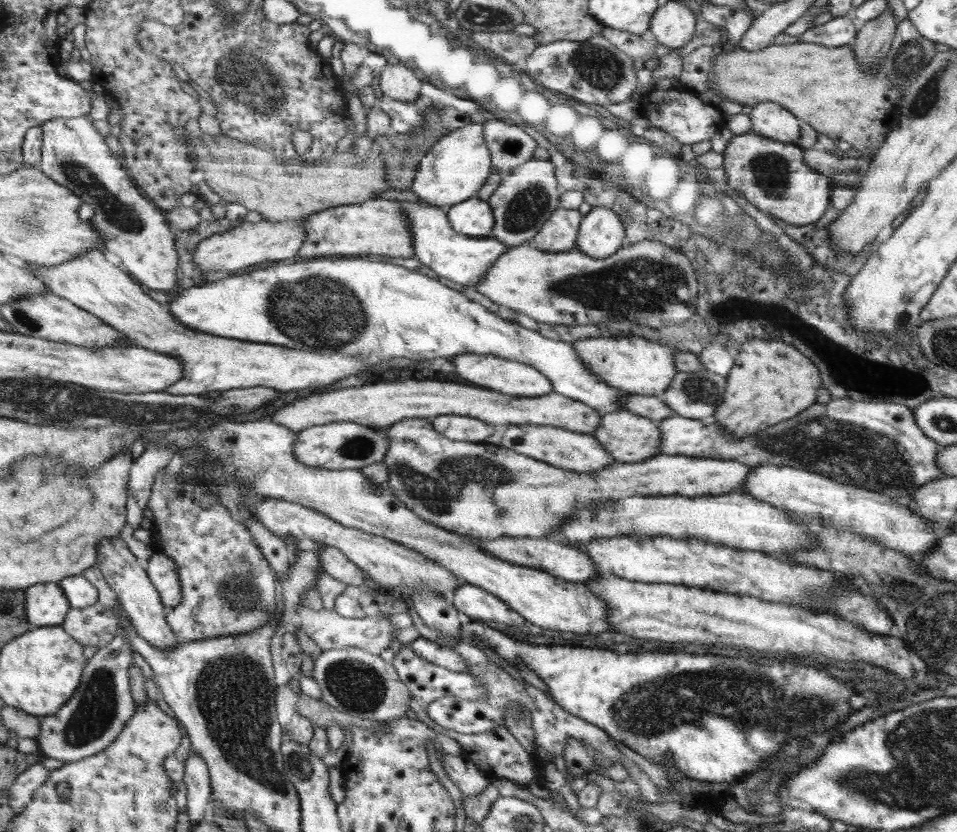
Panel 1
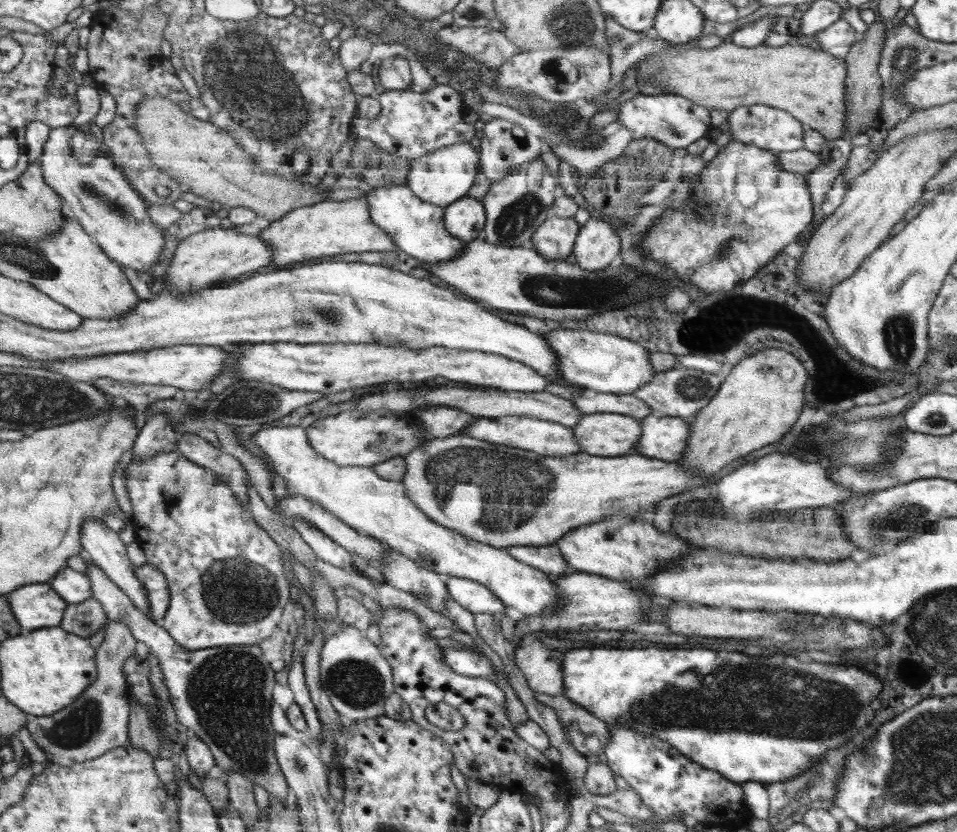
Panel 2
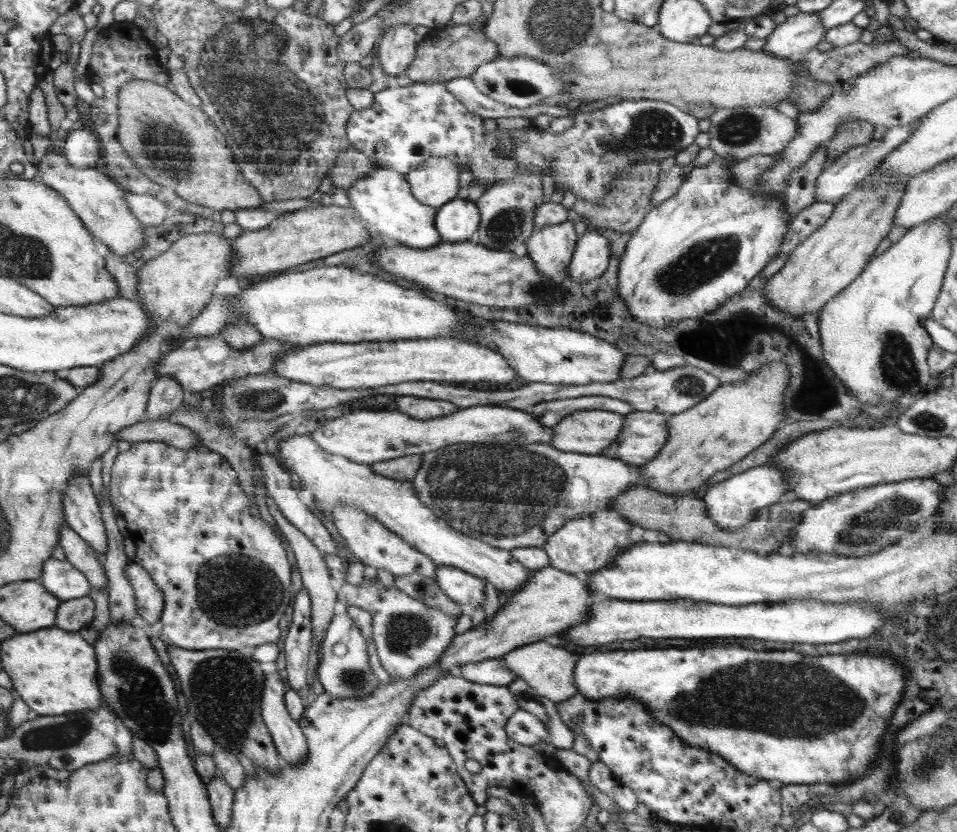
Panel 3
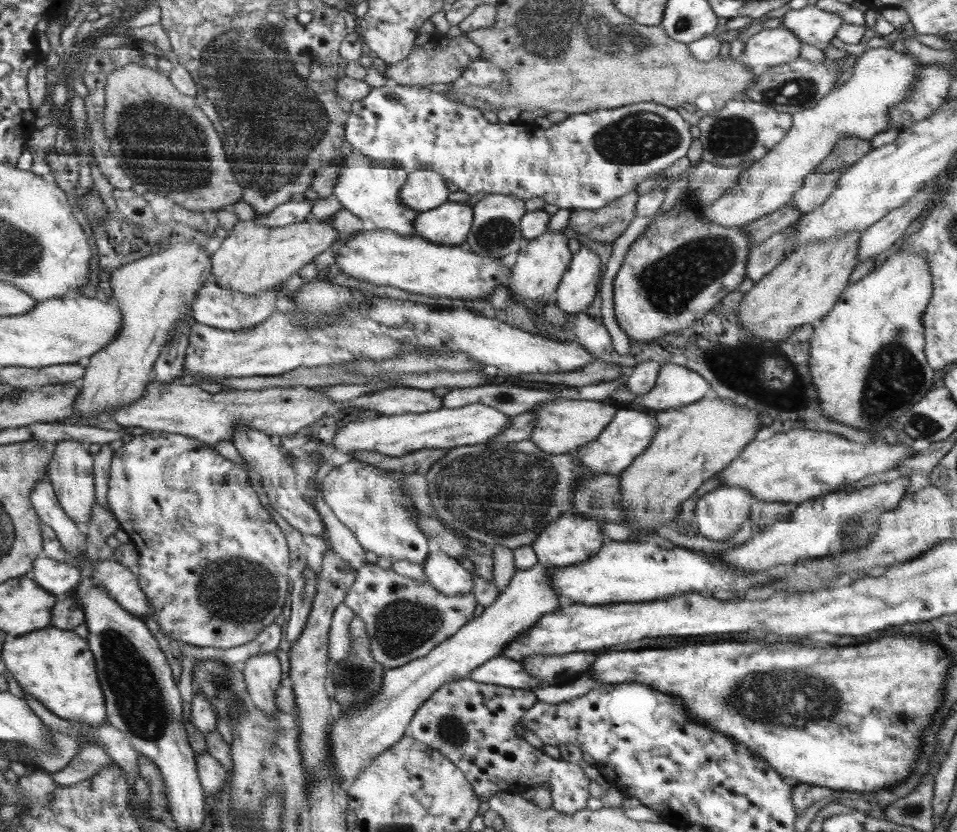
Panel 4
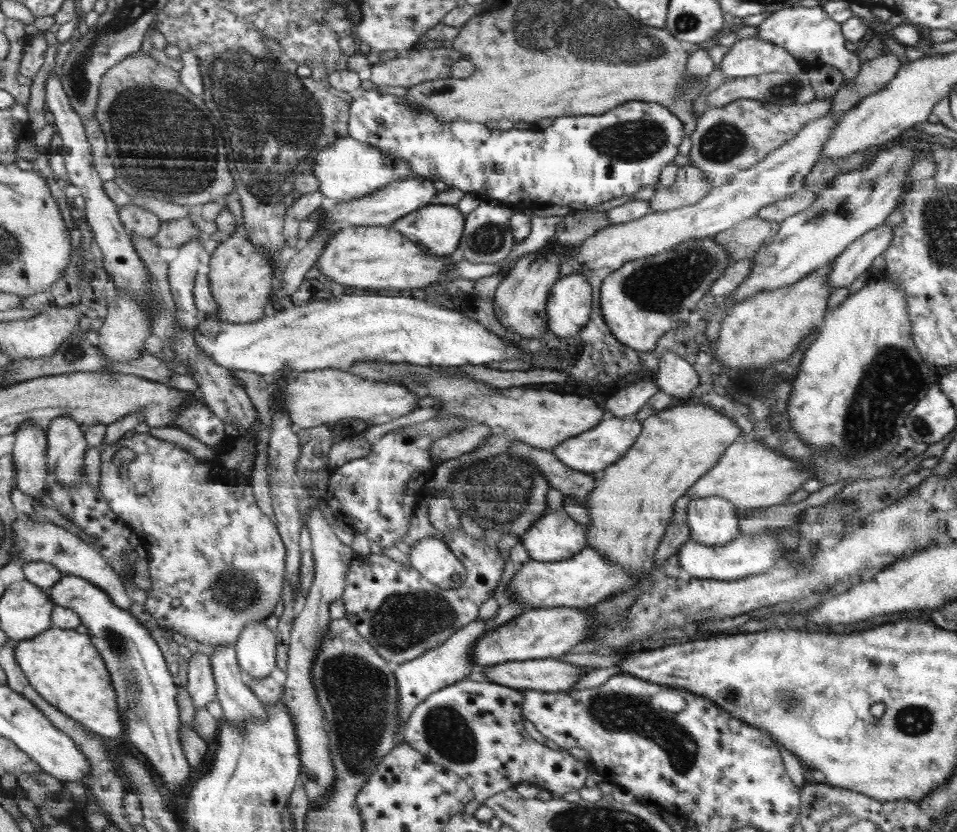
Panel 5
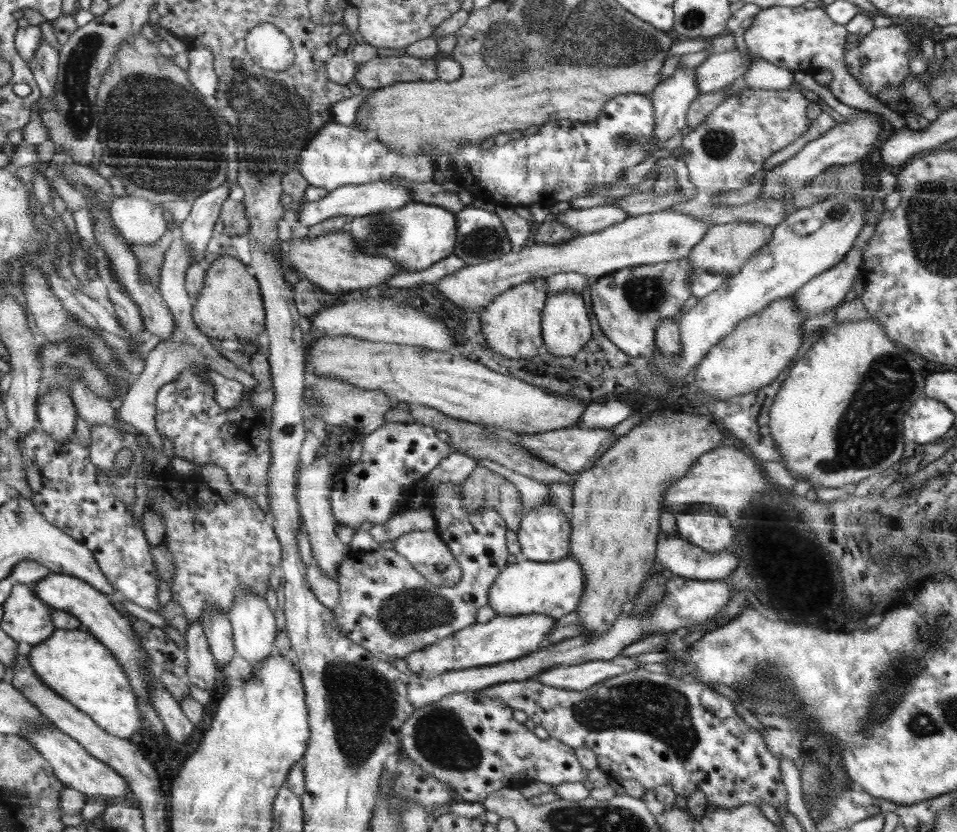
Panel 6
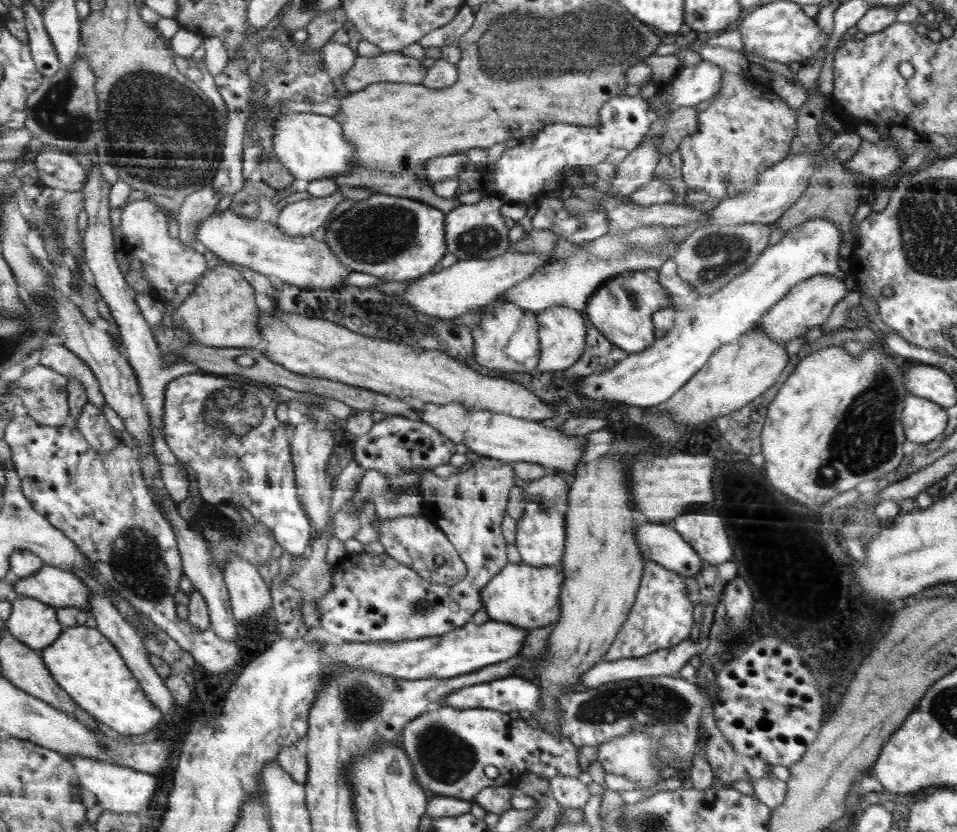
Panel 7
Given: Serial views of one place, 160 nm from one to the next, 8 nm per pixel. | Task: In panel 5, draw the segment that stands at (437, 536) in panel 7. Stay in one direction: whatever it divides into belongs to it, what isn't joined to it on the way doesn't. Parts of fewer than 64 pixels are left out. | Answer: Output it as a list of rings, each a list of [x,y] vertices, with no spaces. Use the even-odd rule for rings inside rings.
[[[434,537],[416,541],[407,547],[410,567],[422,573],[439,588],[460,588],[466,582],[466,569],[449,545]]]

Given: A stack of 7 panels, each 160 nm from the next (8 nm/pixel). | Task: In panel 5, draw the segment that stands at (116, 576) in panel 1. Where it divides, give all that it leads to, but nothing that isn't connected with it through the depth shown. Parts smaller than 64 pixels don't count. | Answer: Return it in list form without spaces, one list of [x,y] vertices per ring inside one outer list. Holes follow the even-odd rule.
[[[60,415],[45,426],[49,474],[66,487],[75,485],[84,475],[82,467],[88,445],[81,425],[69,416]]]

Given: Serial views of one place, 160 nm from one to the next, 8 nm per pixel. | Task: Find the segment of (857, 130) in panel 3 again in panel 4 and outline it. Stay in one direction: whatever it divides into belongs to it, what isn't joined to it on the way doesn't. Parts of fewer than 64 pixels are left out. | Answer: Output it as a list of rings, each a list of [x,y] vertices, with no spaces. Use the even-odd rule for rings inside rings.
[[[856,135],[843,137],[830,152],[829,157],[814,172],[826,174],[836,169],[853,166],[874,148],[870,141],[864,141]]]

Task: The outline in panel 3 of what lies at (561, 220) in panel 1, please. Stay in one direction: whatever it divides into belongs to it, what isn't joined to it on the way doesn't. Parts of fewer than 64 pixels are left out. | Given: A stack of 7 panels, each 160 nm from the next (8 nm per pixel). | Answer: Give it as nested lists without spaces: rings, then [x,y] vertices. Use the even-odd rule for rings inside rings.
[[[566,220],[536,231],[525,243],[527,256],[535,261],[535,267],[555,283],[568,281],[568,268],[579,240],[575,226]]]

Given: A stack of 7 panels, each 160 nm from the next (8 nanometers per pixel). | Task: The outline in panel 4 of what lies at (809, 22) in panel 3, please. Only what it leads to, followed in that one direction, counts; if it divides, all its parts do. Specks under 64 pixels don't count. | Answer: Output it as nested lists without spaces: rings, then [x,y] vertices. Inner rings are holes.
[[[780,25],[774,29],[762,29],[751,36],[738,59],[746,68],[761,71],[797,59],[800,47],[801,40]]]

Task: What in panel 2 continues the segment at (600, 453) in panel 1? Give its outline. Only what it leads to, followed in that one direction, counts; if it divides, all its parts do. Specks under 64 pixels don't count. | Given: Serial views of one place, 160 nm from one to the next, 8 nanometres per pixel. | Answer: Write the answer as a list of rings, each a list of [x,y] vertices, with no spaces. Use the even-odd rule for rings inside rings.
[[[506,415],[498,419],[477,417],[477,422],[472,427],[468,427],[463,435],[491,443],[531,450],[544,456],[565,457],[582,452],[580,441],[573,435],[570,427],[531,416]]]

